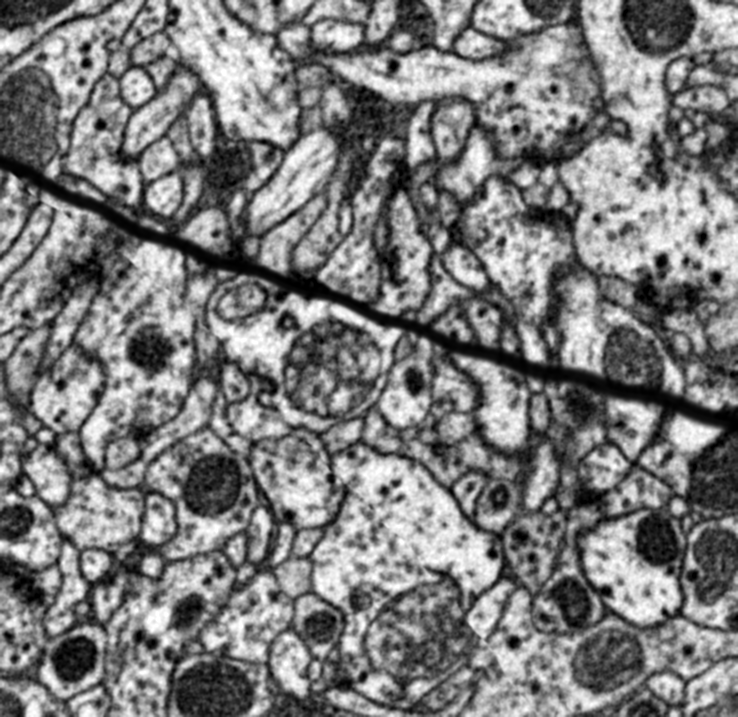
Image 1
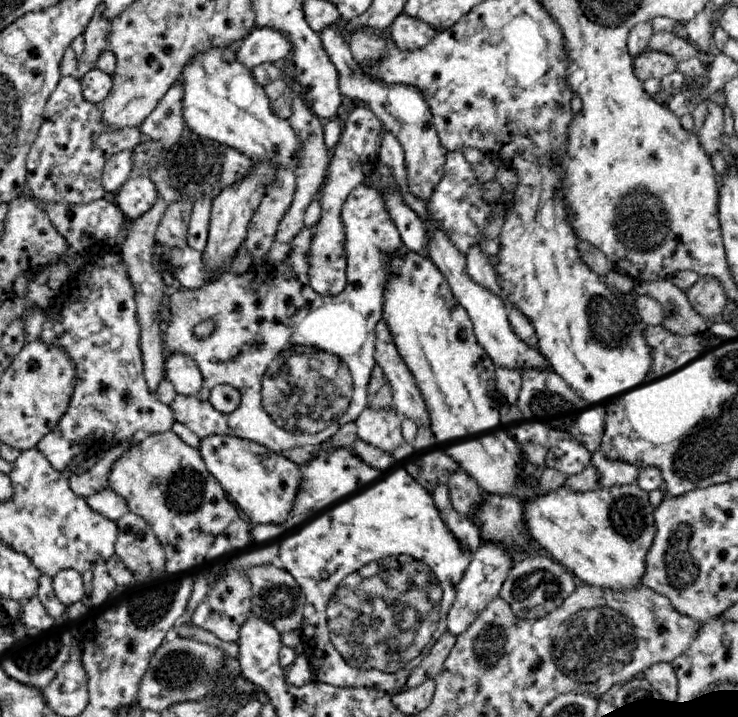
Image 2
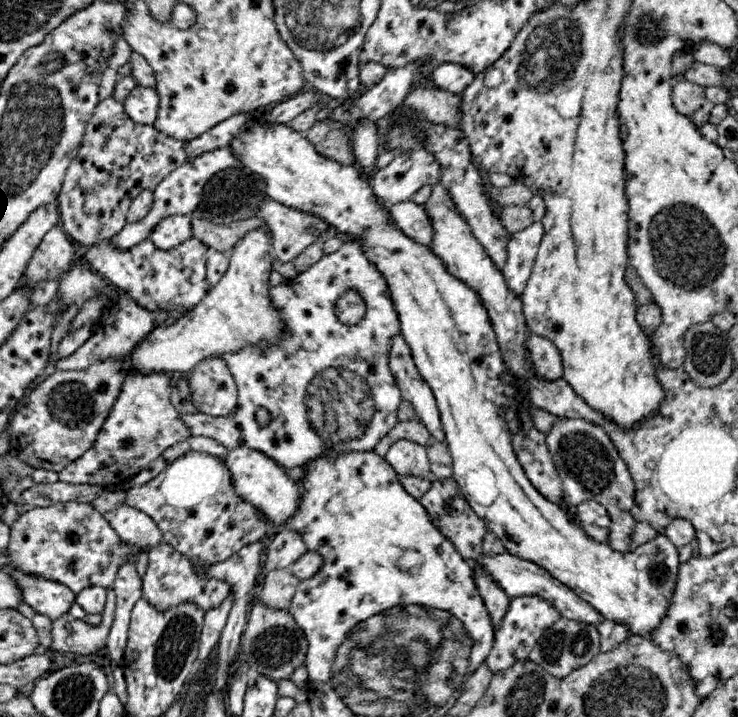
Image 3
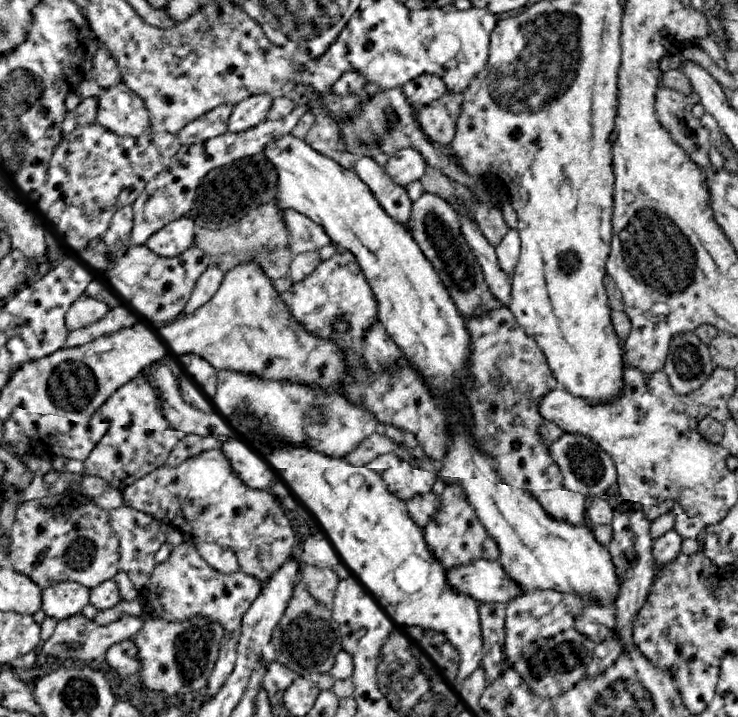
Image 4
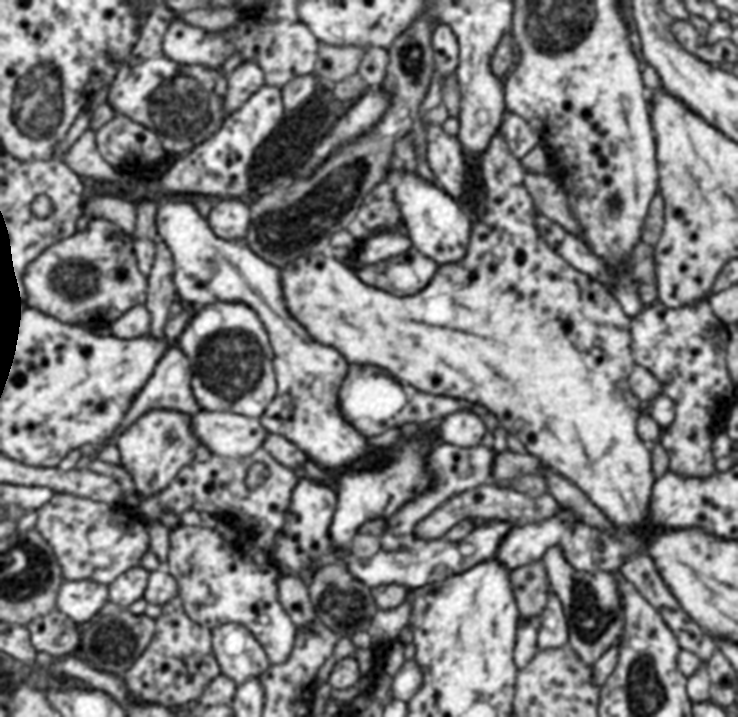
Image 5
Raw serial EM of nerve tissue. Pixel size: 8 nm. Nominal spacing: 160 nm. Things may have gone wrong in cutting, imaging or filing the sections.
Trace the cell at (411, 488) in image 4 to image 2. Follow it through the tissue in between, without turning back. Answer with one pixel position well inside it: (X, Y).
(380, 427)

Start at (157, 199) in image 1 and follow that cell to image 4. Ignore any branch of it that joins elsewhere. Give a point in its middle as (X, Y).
(177, 237)

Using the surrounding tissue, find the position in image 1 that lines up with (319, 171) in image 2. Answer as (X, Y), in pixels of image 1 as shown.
(355, 180)

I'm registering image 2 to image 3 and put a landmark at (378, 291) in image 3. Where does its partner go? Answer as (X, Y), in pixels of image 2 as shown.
(355, 267)

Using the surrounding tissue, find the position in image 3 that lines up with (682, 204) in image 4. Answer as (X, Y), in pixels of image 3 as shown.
(704, 192)

